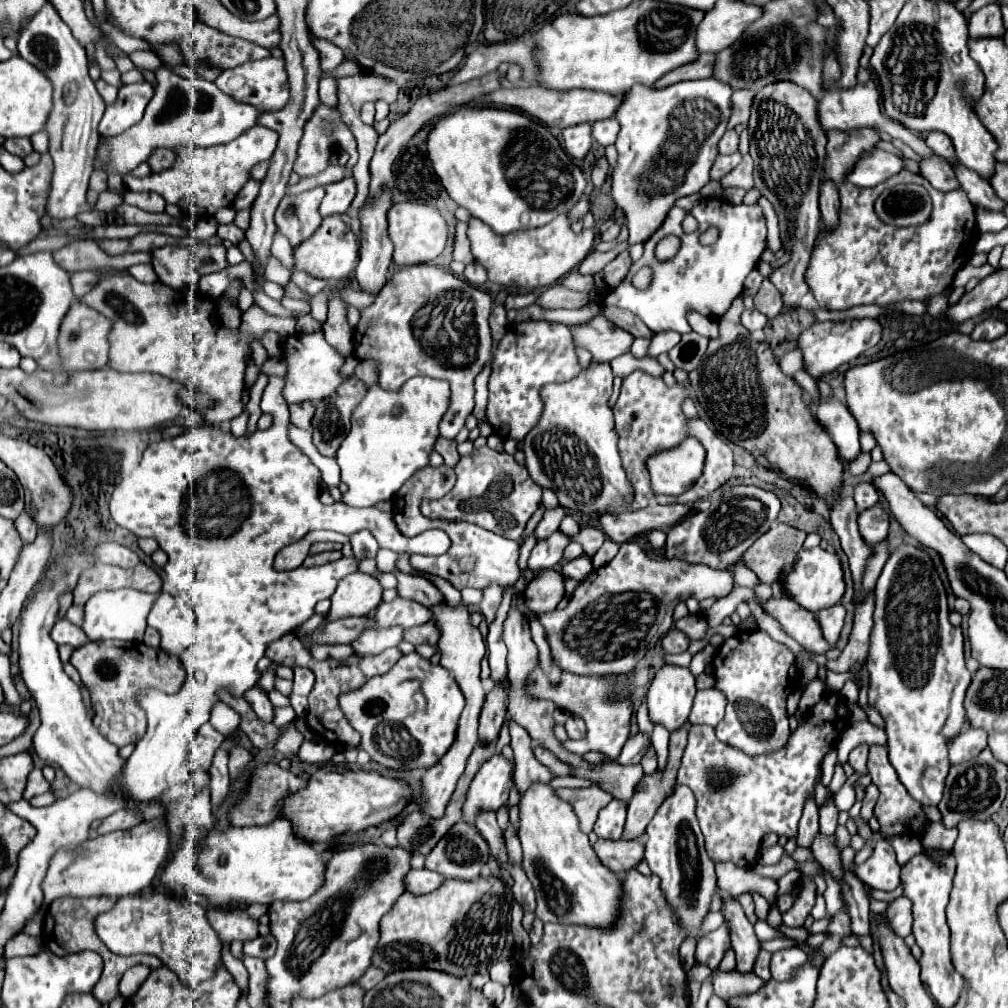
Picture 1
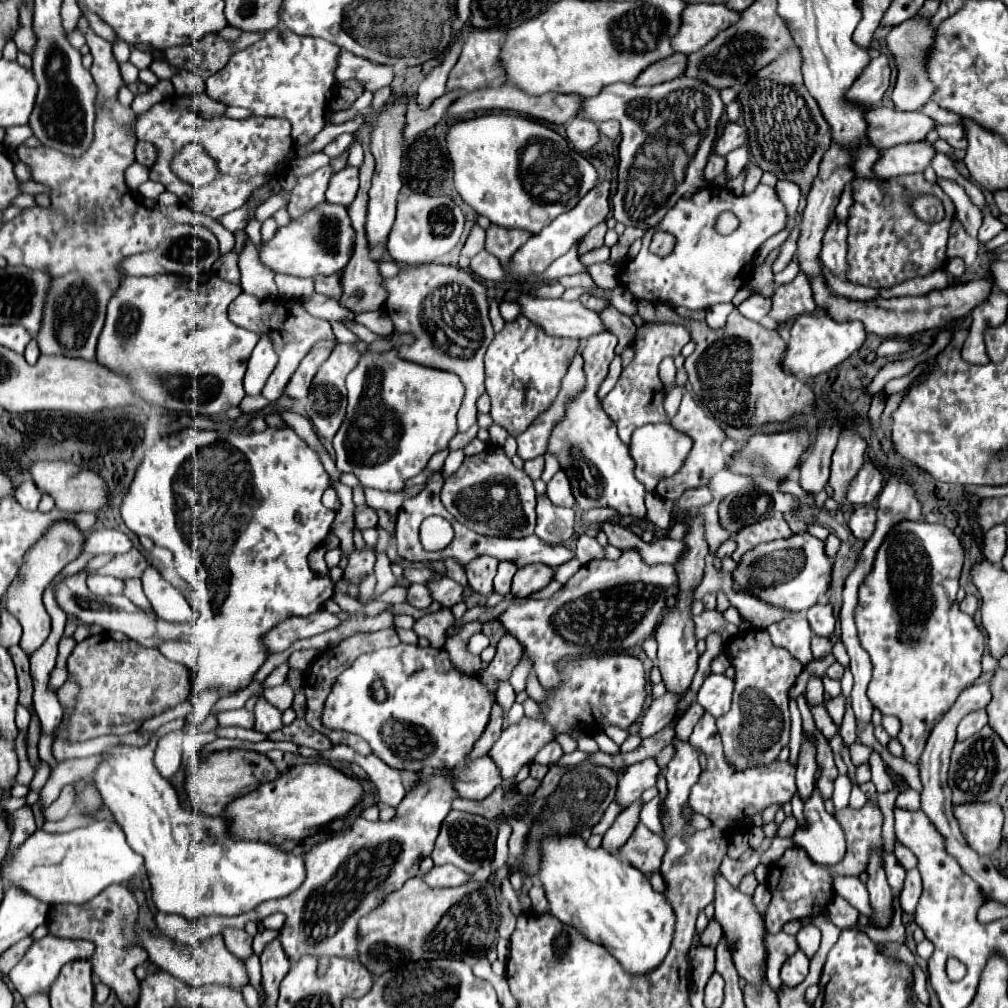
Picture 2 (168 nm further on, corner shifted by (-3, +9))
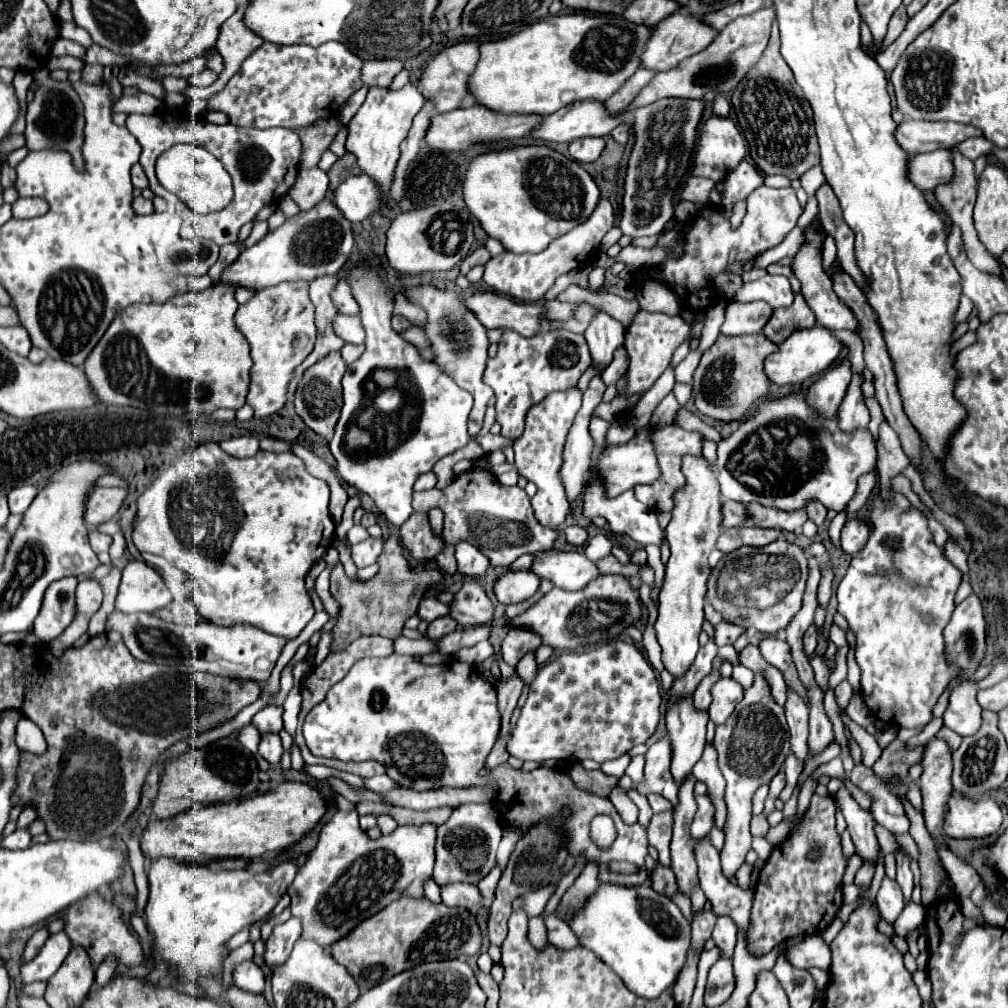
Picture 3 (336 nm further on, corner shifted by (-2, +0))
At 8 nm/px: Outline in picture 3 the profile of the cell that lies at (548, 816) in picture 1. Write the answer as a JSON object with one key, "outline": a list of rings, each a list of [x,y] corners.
{"outline":[[[600,883],[598,891],[590,895],[586,903],[582,903],[582,911],[574,911],[574,915],[570,915],[566,923],[570,925],[582,947],[594,951],[632,993],[646,999],[658,997],[676,981],[676,975],[682,969],[686,961],[686,951],[690,947],[690,923],[668,897],[658,895],[648,883],[638,887]]]}

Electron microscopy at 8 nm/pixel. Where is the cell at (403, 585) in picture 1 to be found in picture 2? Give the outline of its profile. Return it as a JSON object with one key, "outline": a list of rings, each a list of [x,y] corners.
{"outline":[[[443,578],[439,582],[429,582],[429,590],[431,590],[433,600],[437,600],[441,606],[451,608],[451,606],[455,606],[459,602],[465,602],[461,584],[457,584],[451,578]]]}

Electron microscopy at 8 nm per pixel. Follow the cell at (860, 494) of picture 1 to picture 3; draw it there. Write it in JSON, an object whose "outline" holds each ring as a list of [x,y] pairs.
{"outline":[[[806,391],[762,403],[756,415],[744,421],[728,439],[718,443],[718,483],[724,499],[738,503],[758,501],[766,507],[776,507],[782,511],[804,509],[810,499],[818,499],[826,509],[842,511],[848,501],[856,495],[858,477],[876,469],[876,443],[870,431],[842,433],[838,423],[818,417],[806,405]]]}

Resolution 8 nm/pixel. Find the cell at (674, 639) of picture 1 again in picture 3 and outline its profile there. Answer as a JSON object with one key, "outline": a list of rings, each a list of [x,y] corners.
{"outline":[[[720,621],[718,625],[714,625],[714,637],[712,639],[720,647],[720,645],[726,645],[726,643],[734,643],[742,631],[744,629],[738,627],[738,625],[734,625],[734,623]]]}

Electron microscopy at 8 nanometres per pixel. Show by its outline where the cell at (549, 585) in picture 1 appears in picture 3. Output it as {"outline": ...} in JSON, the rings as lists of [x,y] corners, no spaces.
{"outline":[[[516,571],[500,575],[494,585],[494,593],[502,605],[510,605],[530,599],[538,591],[538,587],[540,587],[538,575],[534,575],[532,571]]]}

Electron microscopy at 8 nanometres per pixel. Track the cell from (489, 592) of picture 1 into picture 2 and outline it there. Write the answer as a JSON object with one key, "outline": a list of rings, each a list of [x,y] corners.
{"outline":[[[479,556],[471,560],[465,568],[467,580],[471,588],[479,594],[489,594],[493,590],[493,578],[497,574],[497,558],[493,556]]]}

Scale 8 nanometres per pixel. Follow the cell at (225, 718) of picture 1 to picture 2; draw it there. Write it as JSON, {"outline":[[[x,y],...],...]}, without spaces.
{"outline":[[[247,708],[221,712],[221,714],[217,716],[217,720],[219,720],[219,726],[241,726],[241,728],[253,728],[253,726],[255,726],[253,712],[249,712]]]}

